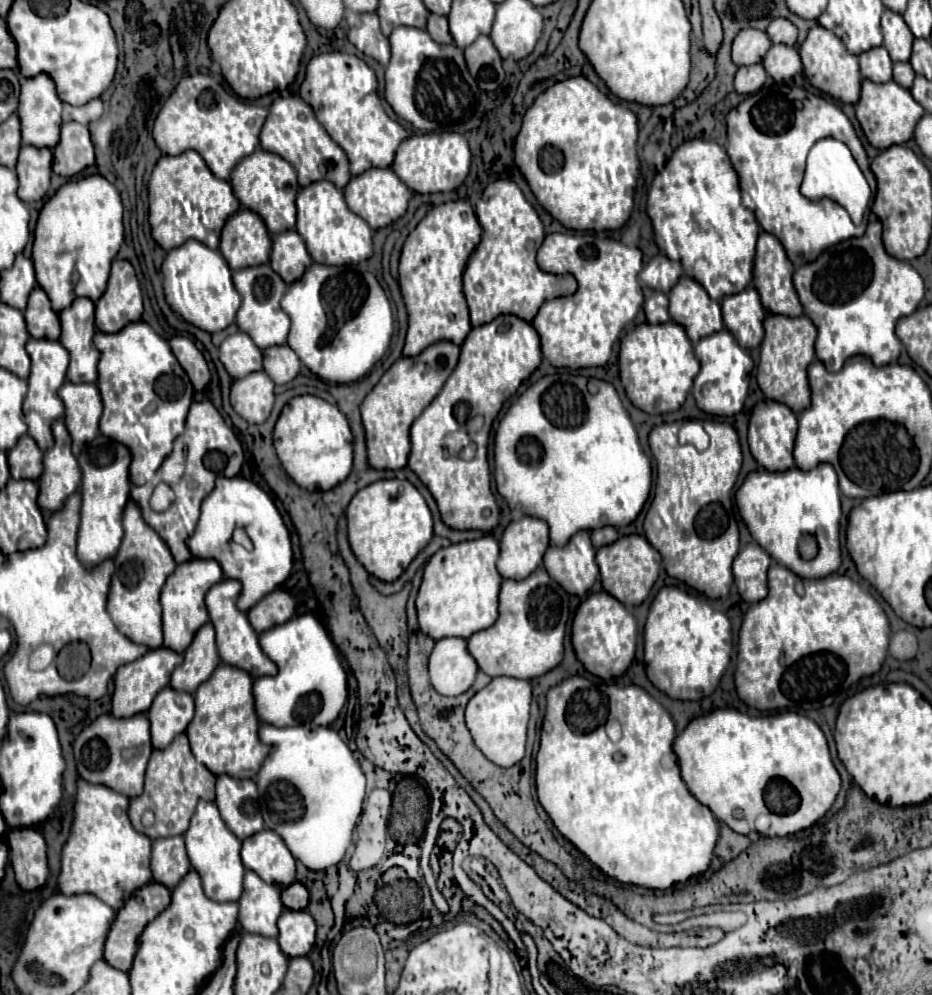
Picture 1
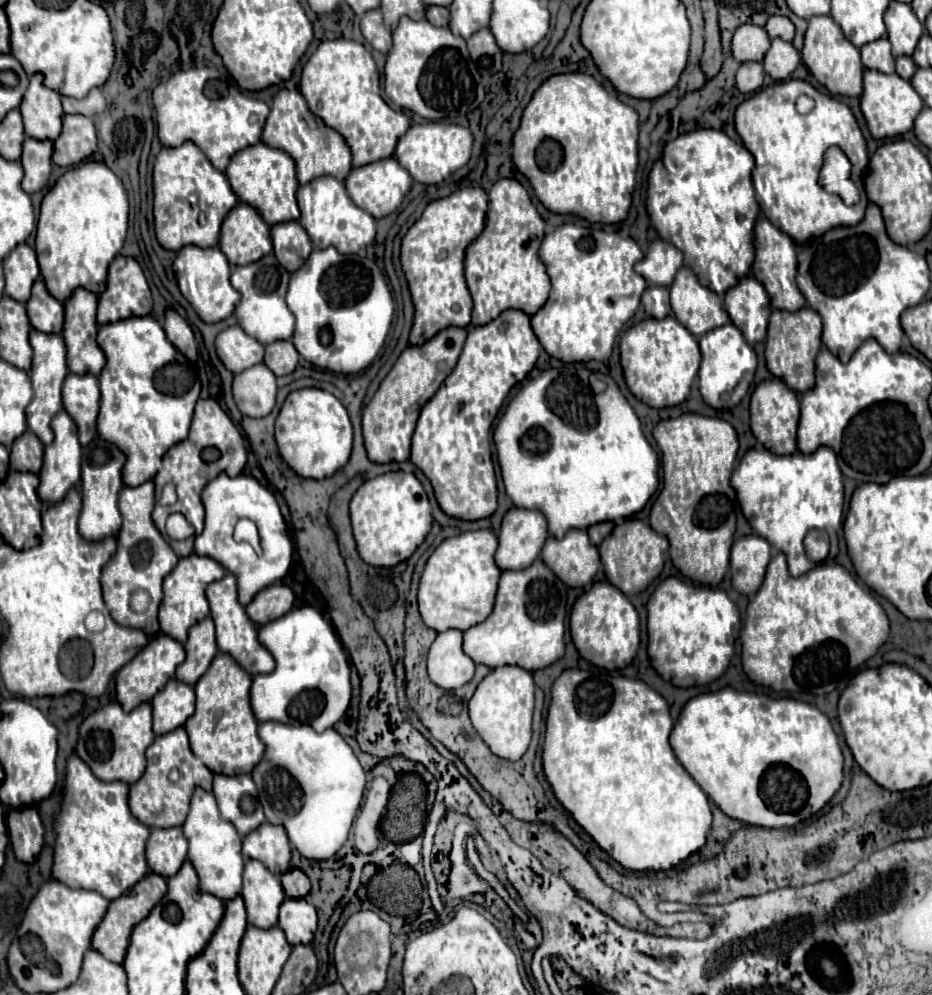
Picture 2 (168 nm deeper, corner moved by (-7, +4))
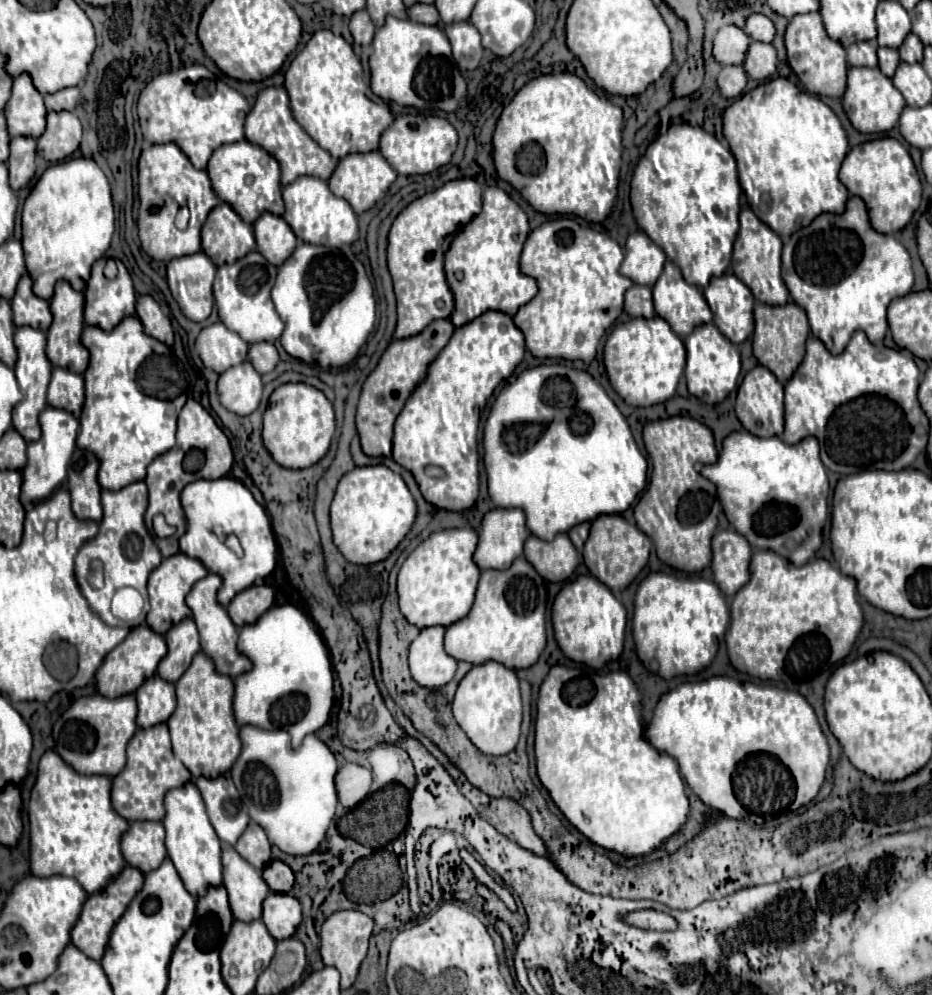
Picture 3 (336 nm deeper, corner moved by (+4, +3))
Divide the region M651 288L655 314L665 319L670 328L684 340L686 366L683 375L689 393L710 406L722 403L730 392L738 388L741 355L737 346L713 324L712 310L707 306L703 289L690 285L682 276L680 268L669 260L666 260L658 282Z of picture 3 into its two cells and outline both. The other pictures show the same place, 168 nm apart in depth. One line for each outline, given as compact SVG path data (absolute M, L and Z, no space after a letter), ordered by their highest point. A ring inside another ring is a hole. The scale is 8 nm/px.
M666 260L658 282L654 283L654 286L651 288L655 314L665 319L670 324L670 328L680 338L690 335L691 331L694 331L696 327L713 322L712 310L710 306L707 306L703 289L696 287L696 285L690 285L682 276L680 268L674 265L672 261Z
M713 322L696 327L683 340L686 349L686 366L683 375L689 393L710 406L722 403L730 392L738 388L738 377L741 372L739 349L722 335Z

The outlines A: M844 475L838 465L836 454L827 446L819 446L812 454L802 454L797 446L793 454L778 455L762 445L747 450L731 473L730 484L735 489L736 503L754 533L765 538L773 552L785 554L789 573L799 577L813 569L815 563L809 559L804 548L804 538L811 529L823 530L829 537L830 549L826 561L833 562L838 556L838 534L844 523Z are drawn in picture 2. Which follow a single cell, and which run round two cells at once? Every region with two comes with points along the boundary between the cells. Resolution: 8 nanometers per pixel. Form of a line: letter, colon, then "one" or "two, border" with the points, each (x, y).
A: one

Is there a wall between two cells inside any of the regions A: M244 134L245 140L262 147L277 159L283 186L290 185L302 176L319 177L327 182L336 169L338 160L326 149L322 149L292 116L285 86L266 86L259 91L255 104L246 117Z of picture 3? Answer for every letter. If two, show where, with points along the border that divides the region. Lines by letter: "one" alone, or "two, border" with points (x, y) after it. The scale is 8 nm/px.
A: one

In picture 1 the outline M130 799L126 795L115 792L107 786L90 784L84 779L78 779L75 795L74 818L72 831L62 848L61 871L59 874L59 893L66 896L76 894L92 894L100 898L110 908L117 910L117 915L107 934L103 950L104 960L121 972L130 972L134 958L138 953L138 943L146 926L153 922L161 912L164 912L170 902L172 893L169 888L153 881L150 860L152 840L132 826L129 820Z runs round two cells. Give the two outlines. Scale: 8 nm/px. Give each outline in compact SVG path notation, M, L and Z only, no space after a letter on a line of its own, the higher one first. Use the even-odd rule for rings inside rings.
M78 779L75 795L74 818L72 831L62 848L61 871L59 874L59 893L66 896L76 894L92 894L100 898L110 908L120 911L131 894L139 887L153 882L150 860L152 840L132 826L129 820L130 799L126 795L115 792L107 786L90 784L84 779Z
M153 881L147 883L147 886L135 890L134 894L131 894L130 898L126 900L124 906L120 908L120 911L117 911L114 924L110 928L110 933L107 934L103 950L105 962L117 970L121 970L121 972L129 973L138 953L138 943L142 932L150 922L153 922L154 918L157 918L161 912L170 906L170 902L172 902L172 893L162 883Z

